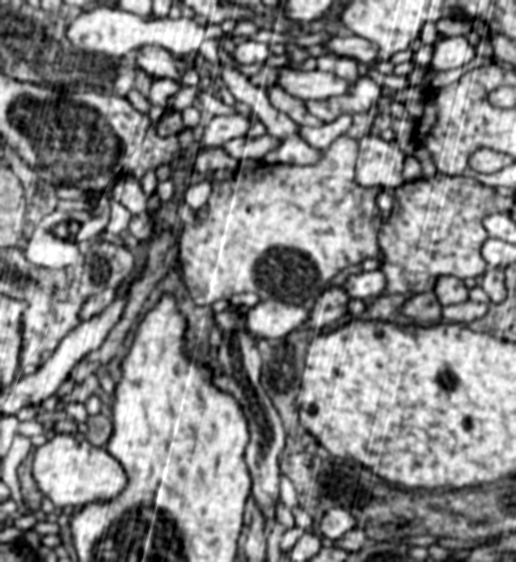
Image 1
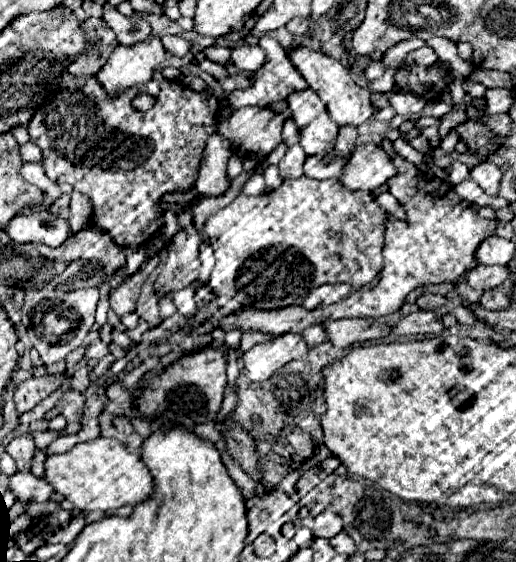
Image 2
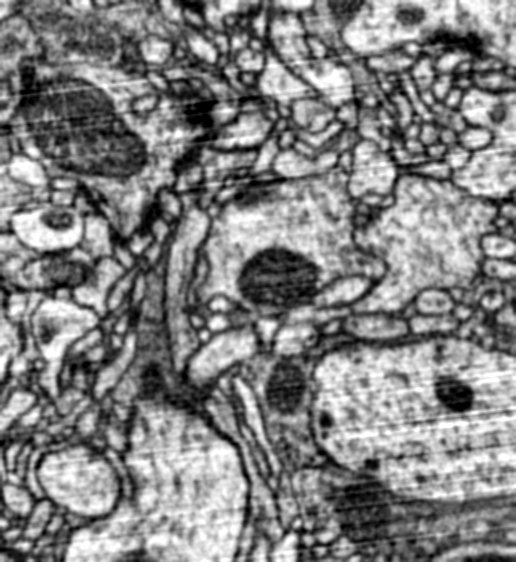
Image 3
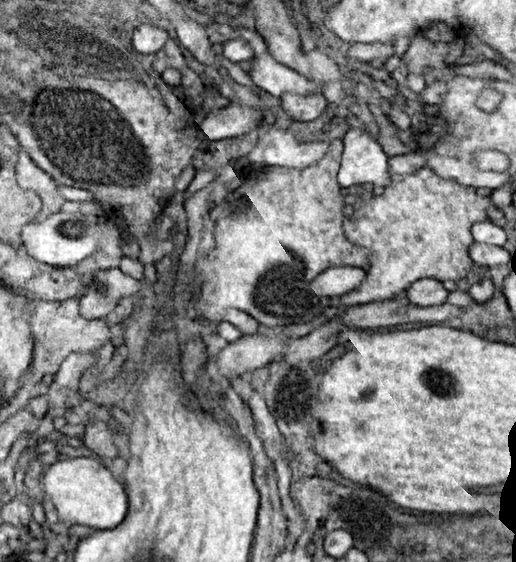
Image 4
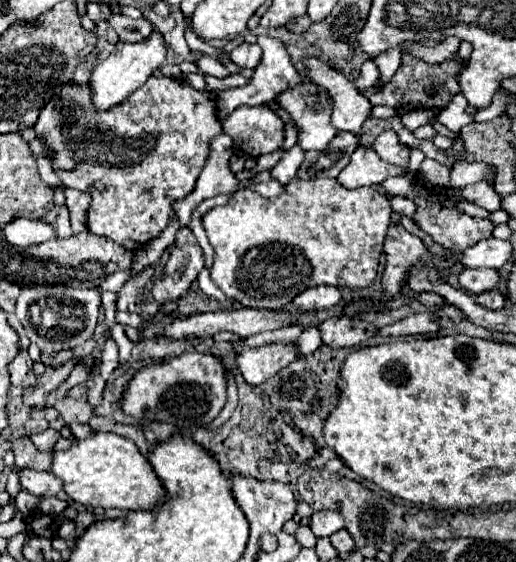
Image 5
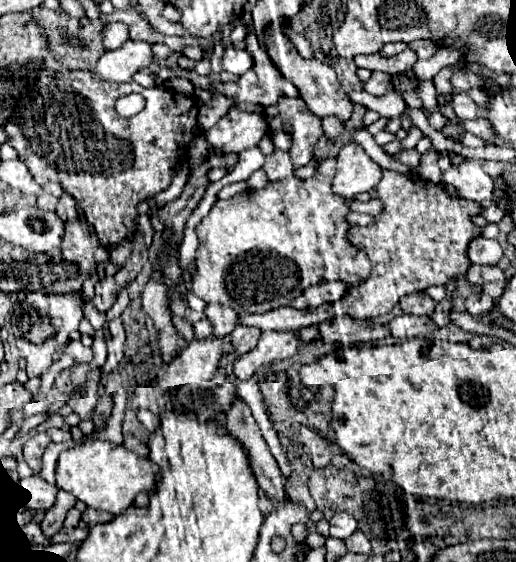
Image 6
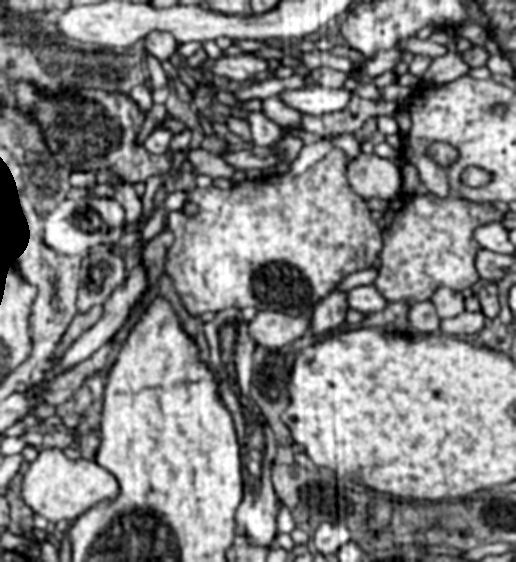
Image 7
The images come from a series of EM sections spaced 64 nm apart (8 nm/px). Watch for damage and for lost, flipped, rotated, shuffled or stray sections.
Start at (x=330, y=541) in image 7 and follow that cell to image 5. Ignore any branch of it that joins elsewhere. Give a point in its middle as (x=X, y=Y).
(x=326, y=523)

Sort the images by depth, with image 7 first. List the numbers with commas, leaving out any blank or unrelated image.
7, 1, 4, 3, 6, 2, 5

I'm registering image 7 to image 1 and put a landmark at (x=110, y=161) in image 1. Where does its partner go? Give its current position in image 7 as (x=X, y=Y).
(x=116, y=149)

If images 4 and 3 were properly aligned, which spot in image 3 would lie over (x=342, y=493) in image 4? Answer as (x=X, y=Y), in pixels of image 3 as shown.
(x=333, y=482)

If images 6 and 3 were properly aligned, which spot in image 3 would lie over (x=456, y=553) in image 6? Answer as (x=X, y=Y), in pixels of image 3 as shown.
(x=441, y=555)

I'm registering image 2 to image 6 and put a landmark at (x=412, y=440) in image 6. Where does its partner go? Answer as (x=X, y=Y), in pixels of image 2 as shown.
(x=397, y=442)

